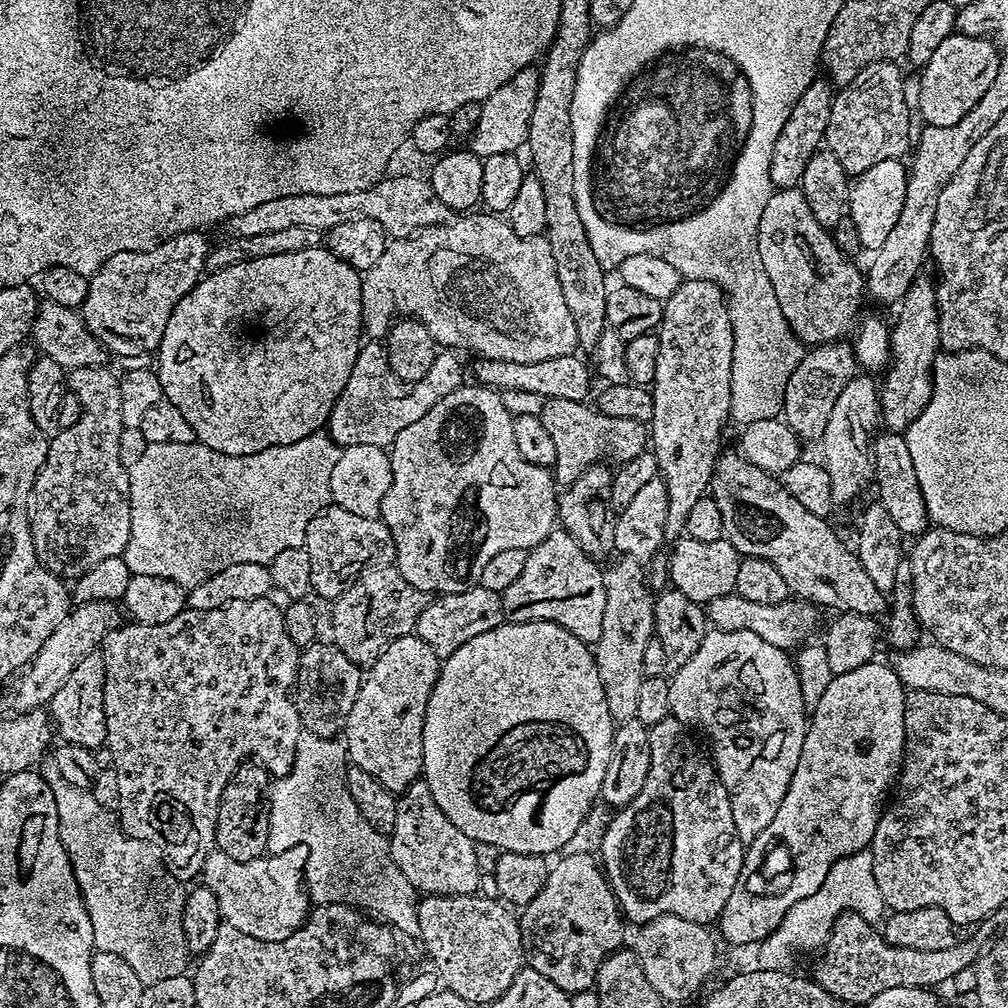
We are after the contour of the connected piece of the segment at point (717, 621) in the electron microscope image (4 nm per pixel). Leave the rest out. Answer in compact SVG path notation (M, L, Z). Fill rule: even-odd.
M735 594L717 595L707 601L706 620L713 629L722 632L750 630L750 634L758 634L758 638L762 638L762 642L770 642L770 646L792 650L811 637L808 635L815 630L820 616L816 613L819 612L817 605L811 600L788 599L792 600L784 598L775 604L767 604L766 602L750 602L750 598L742 598Z

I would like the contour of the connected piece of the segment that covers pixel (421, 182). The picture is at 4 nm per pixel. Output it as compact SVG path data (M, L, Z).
M385 175L368 188L350 190L346 193L300 193L274 198L266 205L267 227L271 230L286 230L290 226L302 226L306 230L324 234L330 226L344 222L351 216L374 218L383 226L389 237L409 236L419 228L439 224L449 219L450 209L434 194L427 179L421 176Z

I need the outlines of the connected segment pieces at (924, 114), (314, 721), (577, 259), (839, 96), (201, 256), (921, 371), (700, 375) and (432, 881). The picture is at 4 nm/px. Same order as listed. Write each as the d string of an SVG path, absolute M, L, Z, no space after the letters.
M953 31L941 36L927 53L928 61L920 72L920 85L916 88L916 108L925 125L950 126L966 109L976 91L978 78L989 71L994 60L993 41L983 36L967 36Z
M313 642L303 645L300 663L296 666L294 703L300 713L303 727L315 736L335 737L341 731L341 718L348 715L348 708L356 696L362 679L362 668L331 642Z
M530 142L526 146L528 160L532 163L532 172L536 175L536 184L544 195L543 235L550 246L550 254L554 258L554 266L558 270L558 286L562 286L562 298L566 298L566 306L570 310L570 318L574 318L576 327L576 342L582 349L595 348L600 333L605 328L604 315L606 314L606 298L608 288L604 284L605 269L587 241L578 210L576 199L572 194L572 173L564 168L566 152L559 144L551 145Z
M885 58L882 60L872 60L864 68L857 68L847 77L848 80L840 89L836 92L836 97L831 97L829 106L828 106L828 121L824 127L822 133L822 140L825 144L827 151L834 154L834 158L838 158L838 162L842 167L847 170L849 173L855 174L857 172L863 171L865 168L868 168L869 165L874 163L875 160L887 160L889 158L895 157L897 155L896 151L900 148L900 131L904 128L904 88L900 82L900 72L891 64L891 59Z
M200 230L177 232L174 238L165 238L152 248L148 248L145 252L123 252L122 254L114 254L110 258L106 258L100 268L97 269L96 272L93 272L91 276L87 277L88 293L83 303L80 304L78 313L81 319L84 320L85 325L89 328L90 334L98 340L105 350L109 353L117 352L120 356L140 356L143 352L148 352L148 354L155 353L156 349L160 347L164 327L170 318L170 314L174 310L174 306L202 279L204 260L208 257L210 251L210 243L208 244L207 238L204 237L202 233L203 231Z
M912 280L903 289L904 296L897 295L891 301L889 357L882 372L884 381L881 379L878 384L878 408L881 413L884 411L883 427L888 430L907 429L932 393L932 363L940 348L940 331L936 318L936 289L929 280Z
M688 278L681 282L674 290L674 294L670 294L670 298L663 301L662 311L660 314L660 322L658 331L655 333L656 342L658 344L657 362L654 366L654 378L650 385L652 394L652 418L650 421L650 452L652 448L652 456L656 459L656 468L659 479L663 480L668 495L668 514L666 517L669 525L683 525L686 514L690 510L690 506L694 506L694 502L698 502L698 498L705 495L706 489L710 484L710 469L714 463L714 457L717 455L718 447L716 442L720 438L720 423L729 421L732 411L732 327L728 318L728 301L724 298L724 292L716 285L713 280L702 280L699 278Z
M417 778L410 787L404 789L397 799L396 810L391 817L392 836L387 837L388 851L392 853L392 860L402 870L402 874L416 887L417 893L433 896L466 896L477 891L476 888L476 851L477 845L434 802L428 789L428 783Z

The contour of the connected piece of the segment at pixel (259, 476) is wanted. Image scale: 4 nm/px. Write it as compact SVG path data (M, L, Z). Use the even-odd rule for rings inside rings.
M324 430L312 431L298 442L245 456L218 454L218 450L210 450L199 442L147 445L126 472L128 539L122 555L129 573L150 574L191 586L226 566L238 562L267 565L282 550L303 548L310 518L328 507L332 499L330 470L334 470L337 455L338 445Z

